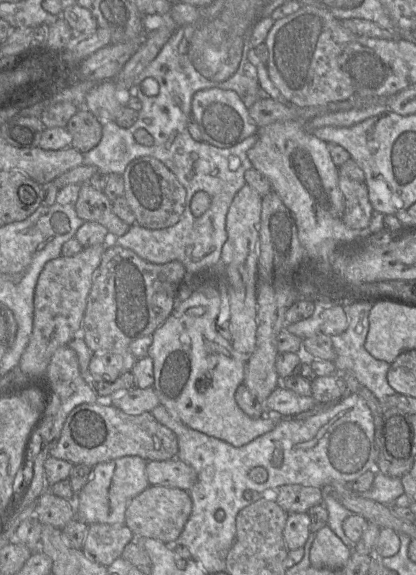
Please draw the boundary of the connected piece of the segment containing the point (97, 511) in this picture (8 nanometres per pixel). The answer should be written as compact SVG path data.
M123 456L95 465L91 478L75 496L77 518L84 520L87 524L125 524L125 512L128 504L150 486L146 465L147 461L139 456Z

